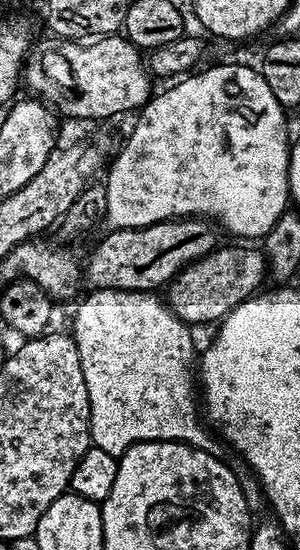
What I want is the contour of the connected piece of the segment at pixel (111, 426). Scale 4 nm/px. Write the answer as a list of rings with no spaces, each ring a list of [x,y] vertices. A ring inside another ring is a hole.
[[[97,288],[87,294],[89,296],[76,308],[76,321],[71,331],[78,346],[82,374],[86,378],[86,394],[90,398],[93,445],[119,458],[135,444],[151,440],[176,440],[227,461],[230,456],[228,445],[219,435],[209,431],[202,419],[202,408],[198,403],[198,380],[194,375],[198,348],[196,352],[192,345],[193,329],[181,321],[161,297],[160,300],[156,297],[159,295],[152,292]]]

